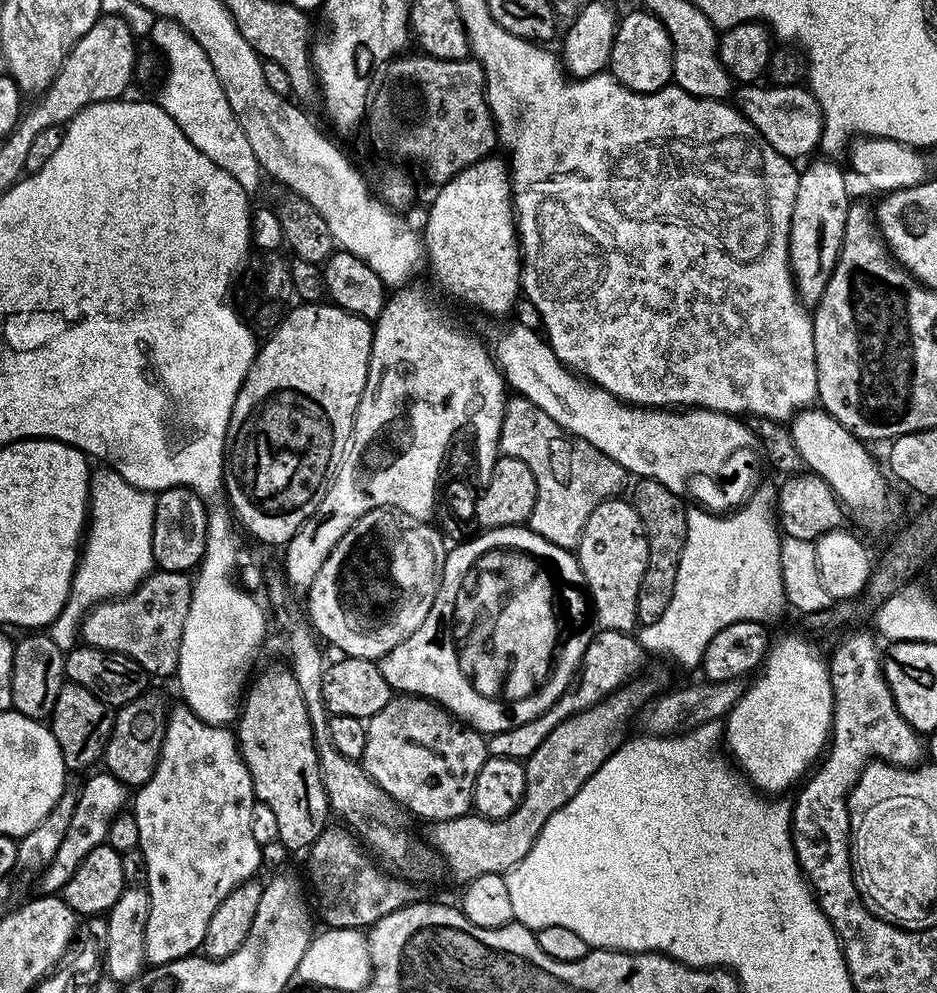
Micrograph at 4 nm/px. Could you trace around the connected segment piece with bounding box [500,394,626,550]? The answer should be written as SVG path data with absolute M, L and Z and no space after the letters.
M519 394L513 395L504 407L500 452L530 466L536 483L536 501L527 527L546 538L546 542L554 542L554 546L575 550L590 514L594 514L602 502L623 493L620 491L624 488L626 473L622 465L602 454L602 450L581 436L570 434L558 426L558 422L554 422L546 410L538 410L534 402Z

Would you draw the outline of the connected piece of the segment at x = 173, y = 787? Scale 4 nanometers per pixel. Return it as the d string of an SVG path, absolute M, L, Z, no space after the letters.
M186 706L173 707L168 714L168 725L166 726L166 734L162 742L162 750L160 757L156 763L156 769L150 779L135 789L134 804L136 800L136 808L134 807L134 815L138 826L141 830L148 828L156 828L156 840L160 844L172 844L172 849L167 852L166 849L160 848L156 852L156 860L154 856L154 884L156 880L156 892L150 895L150 918L146 922L146 950L144 955L149 965L169 964L175 960L181 960L183 956L193 955L203 945L204 935L206 934L206 926L210 922L210 914L214 914L214 910L218 910L218 906L222 902L222 898L226 898L226 894L230 894L230 890L234 890L240 884L245 884L257 875L256 871L261 871L260 849L261 841L256 841L256 832L252 829L252 804L254 805L254 793L252 790L252 779L250 778L250 770L246 766L246 762L240 756L240 746L236 742L235 731L231 727L221 726L218 724L207 724L202 722L202 718L198 718L198 714L194 714Z

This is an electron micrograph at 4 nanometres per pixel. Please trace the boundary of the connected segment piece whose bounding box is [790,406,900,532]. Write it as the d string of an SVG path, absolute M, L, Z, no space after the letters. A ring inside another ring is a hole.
M819 406L796 413L790 421L794 446L802 454L804 468L813 476L821 476L828 483L837 500L868 528L880 532L900 516L900 504L888 485L885 469L868 453L869 445L858 439L842 422ZM884 472L885 476L884 477ZM852 511L852 512L851 512Z

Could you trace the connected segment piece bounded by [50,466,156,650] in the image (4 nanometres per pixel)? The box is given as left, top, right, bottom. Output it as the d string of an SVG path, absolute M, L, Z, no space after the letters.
M107 466L91 473L88 481L88 523L86 535L82 541L80 561L76 563L76 573L72 579L72 589L68 595L62 614L50 626L52 641L62 649L77 647L80 621L88 615L91 608L113 598L128 595L154 571L152 563L152 535L154 534L154 514L156 513L156 496L143 492L138 486L126 482L122 474Z

